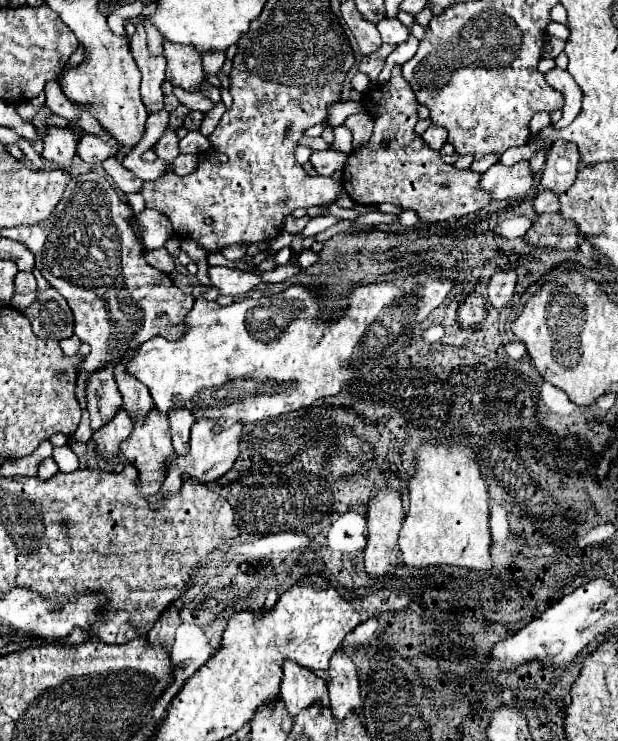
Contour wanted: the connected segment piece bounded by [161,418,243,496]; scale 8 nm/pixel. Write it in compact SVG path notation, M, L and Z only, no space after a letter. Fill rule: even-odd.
M225 418L219 420L195 420L193 428L191 428L191 438L189 438L189 454L185 456L175 456L173 460L169 460L169 468L167 468L167 476L165 482L161 486L161 494L165 496L167 492L177 492L181 486L179 476L181 474L189 474L191 478L197 478L199 482L207 484L211 480L217 480L219 476L223 476L227 470L231 470L235 458L239 456L239 444L241 444L241 432L243 432L243 422L235 422L231 428L221 428L219 432L215 432L215 424L223 424Z

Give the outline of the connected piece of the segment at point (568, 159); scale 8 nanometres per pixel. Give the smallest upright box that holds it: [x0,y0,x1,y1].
[539,140,579,194]

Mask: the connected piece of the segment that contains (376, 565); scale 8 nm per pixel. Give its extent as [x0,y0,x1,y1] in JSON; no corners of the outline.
[365,488,403,576]

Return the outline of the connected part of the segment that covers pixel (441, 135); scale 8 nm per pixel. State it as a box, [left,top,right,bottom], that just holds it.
[423,124,447,148]

